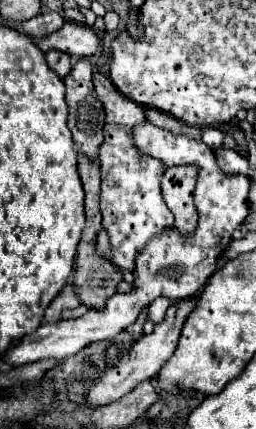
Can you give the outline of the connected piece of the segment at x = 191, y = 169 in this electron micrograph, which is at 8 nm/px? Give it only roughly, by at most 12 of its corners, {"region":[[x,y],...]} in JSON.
{"region":[[194,164],[164,172],[162,194],[176,230],[194,232],[196,188]]}

